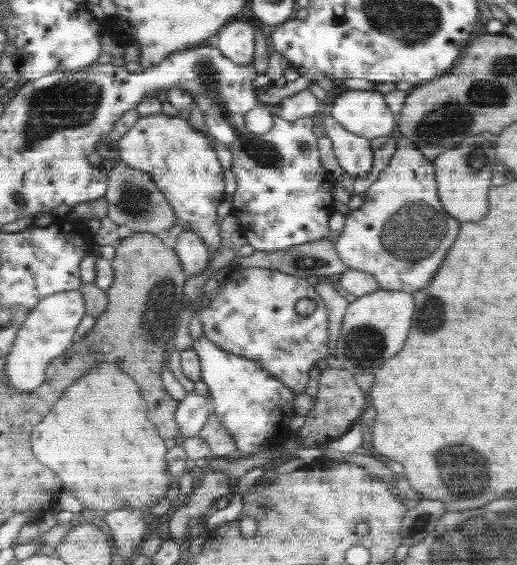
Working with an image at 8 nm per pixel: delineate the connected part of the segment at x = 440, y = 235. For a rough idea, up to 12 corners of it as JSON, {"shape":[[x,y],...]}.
{"shape":[[400,136],[334,245],[385,290],[425,289],[461,232]]}

